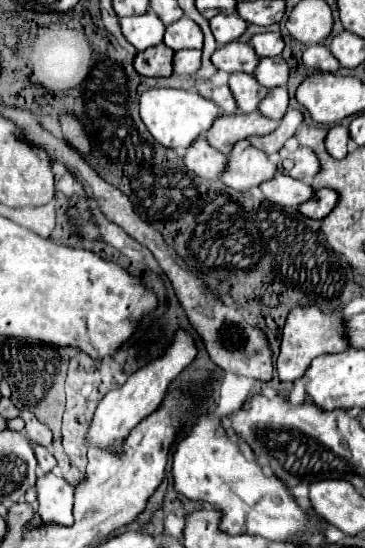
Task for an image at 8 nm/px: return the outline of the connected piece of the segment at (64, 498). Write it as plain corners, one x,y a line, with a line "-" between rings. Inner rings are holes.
45,474
37,478
37,500
41,520
53,520
53,524
73,524
73,486
55,474

